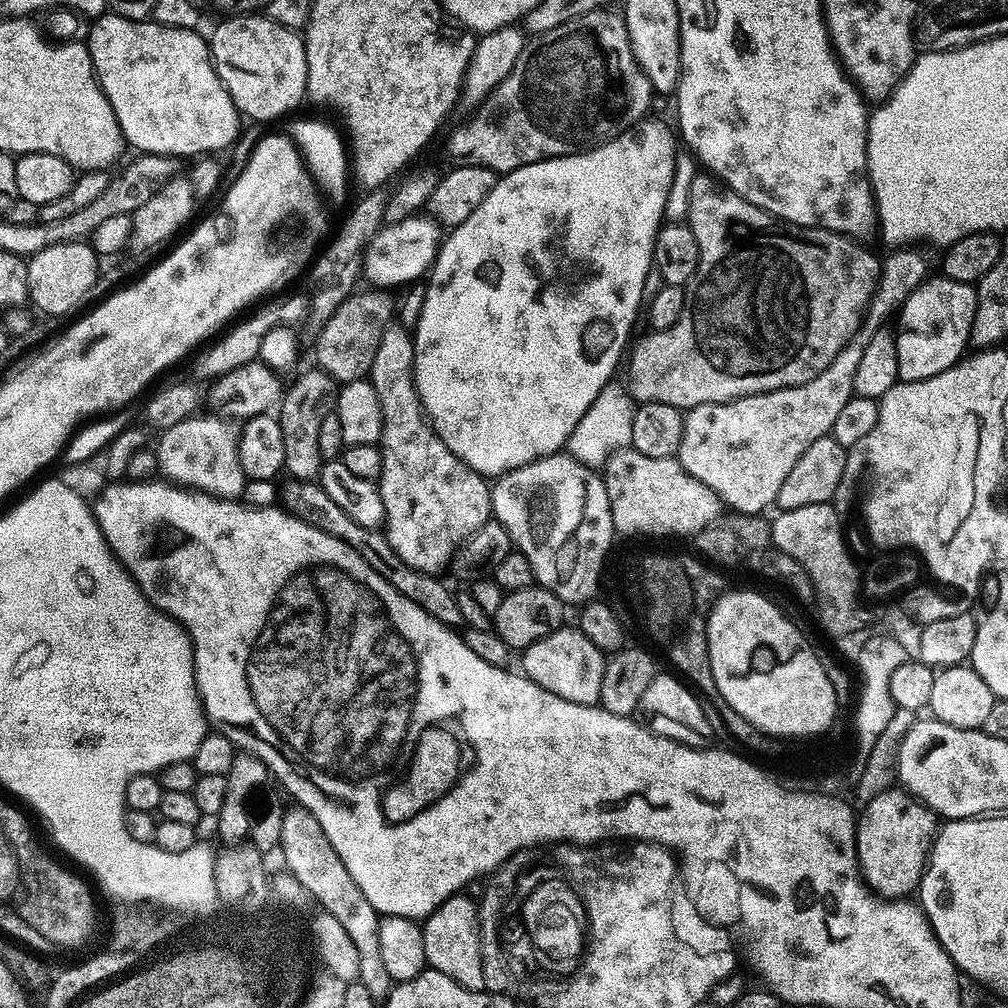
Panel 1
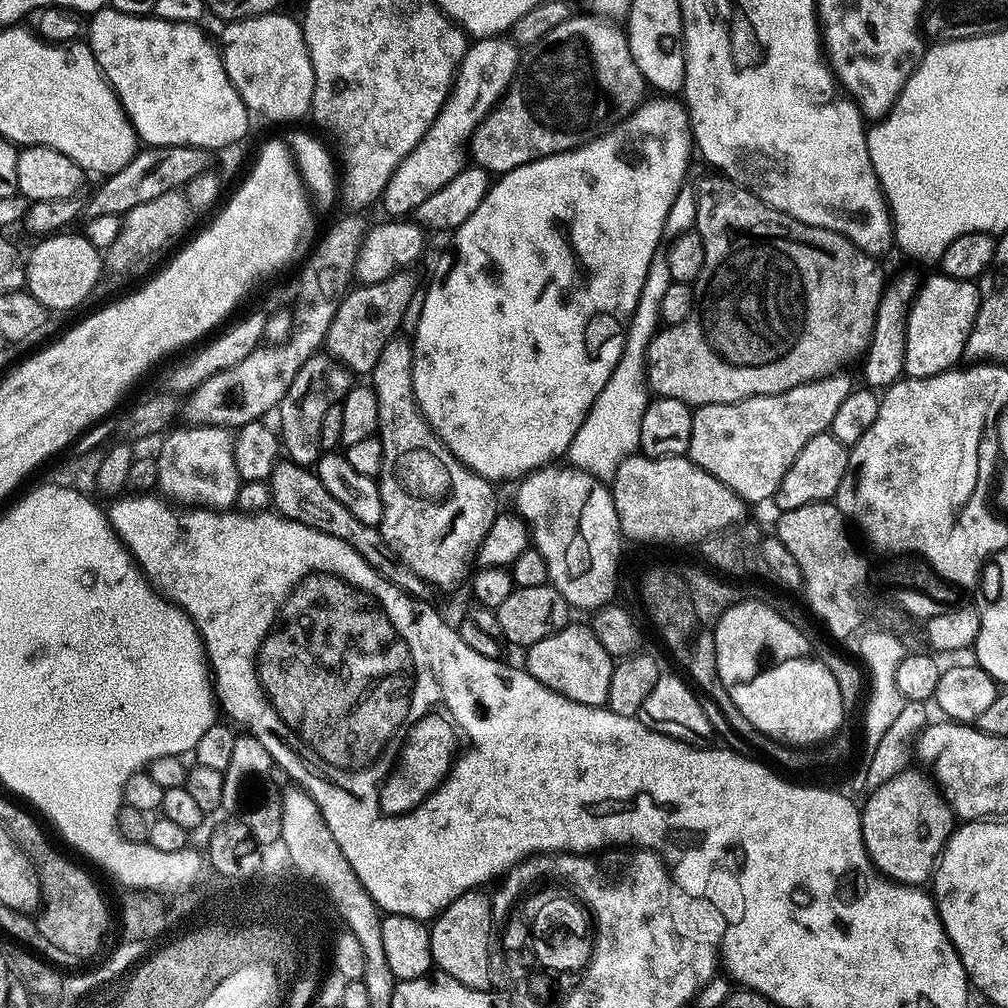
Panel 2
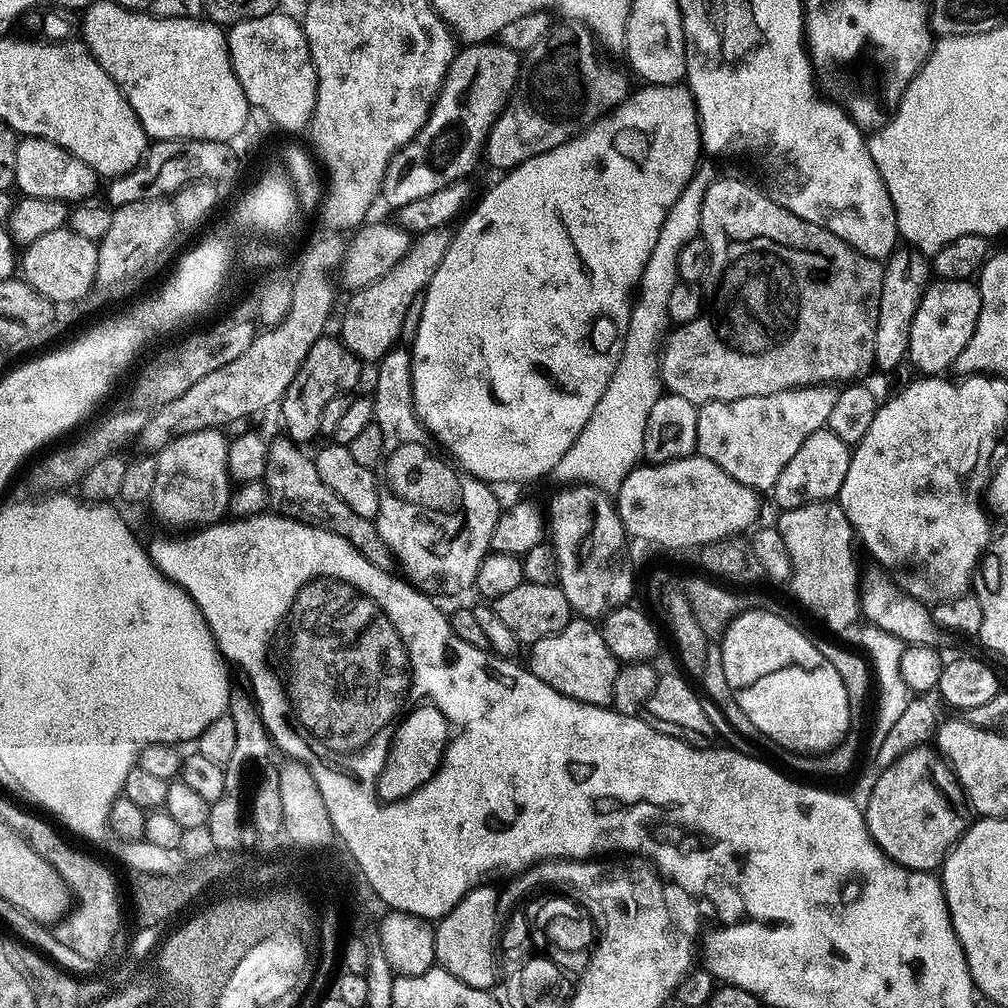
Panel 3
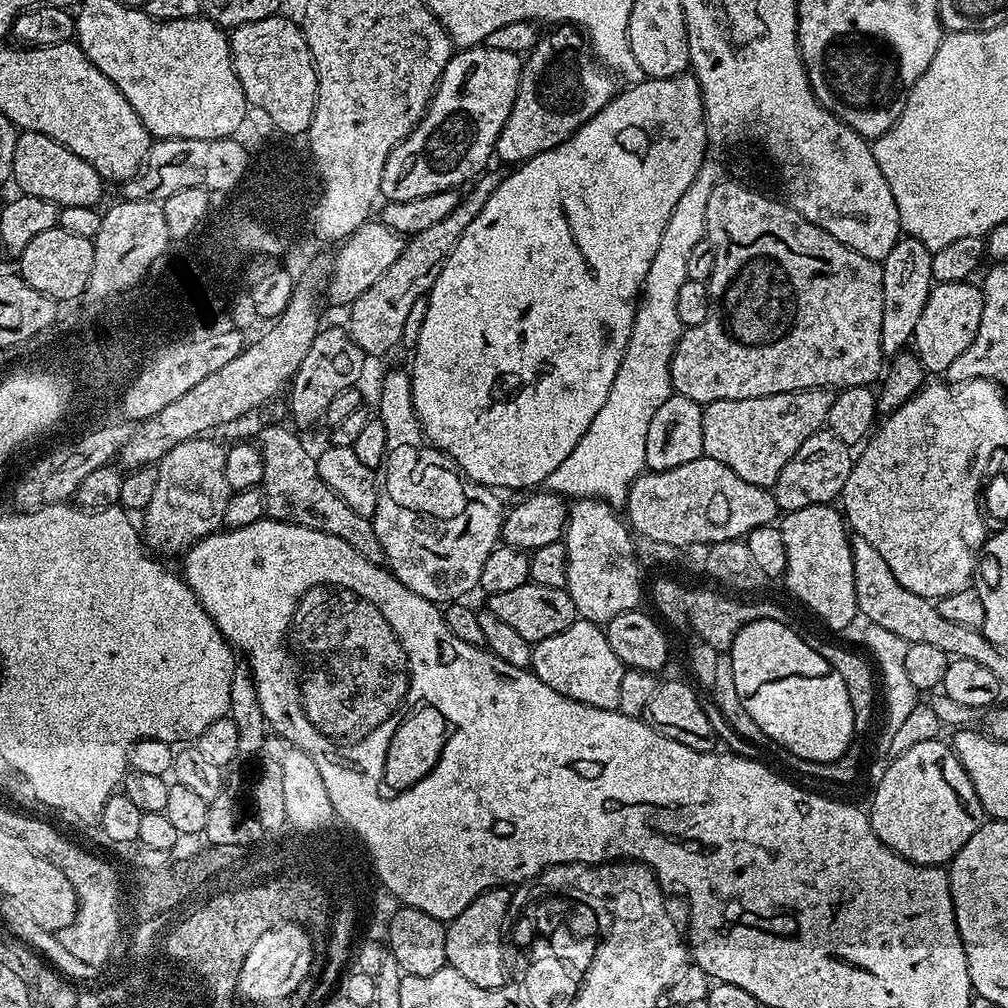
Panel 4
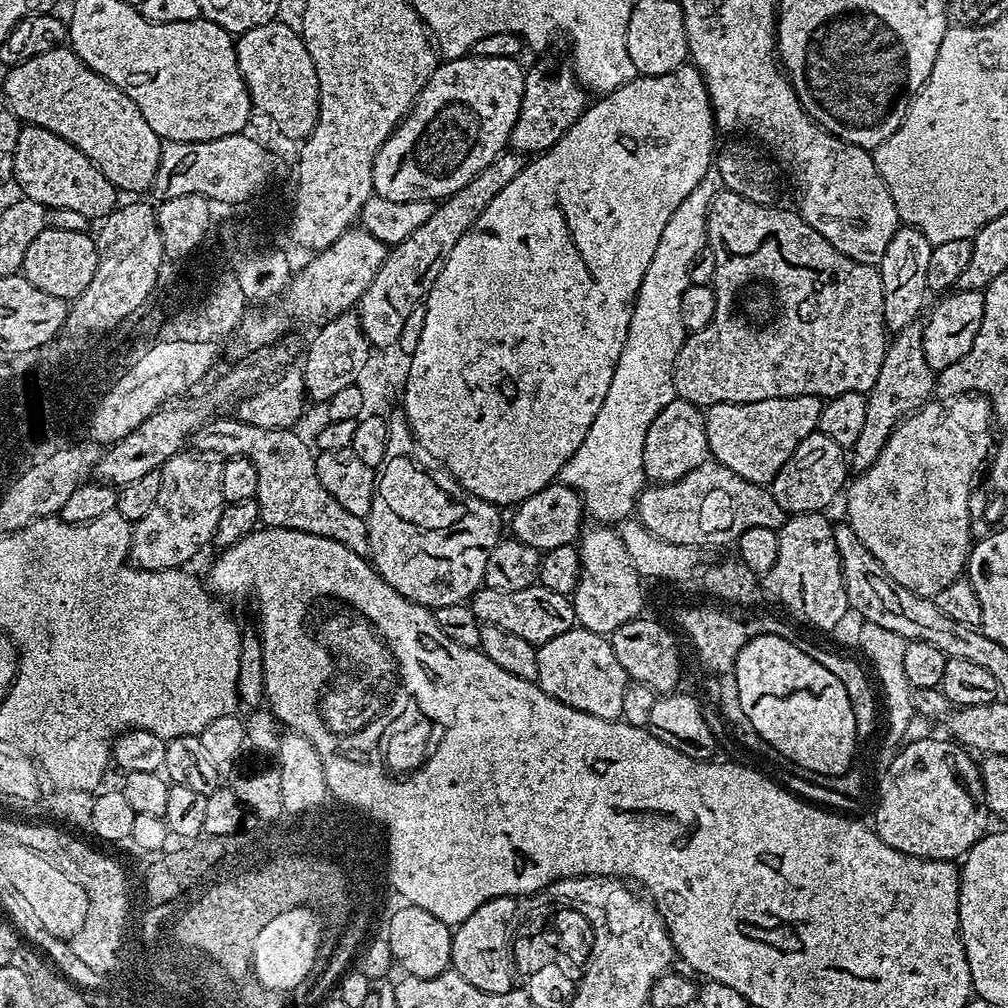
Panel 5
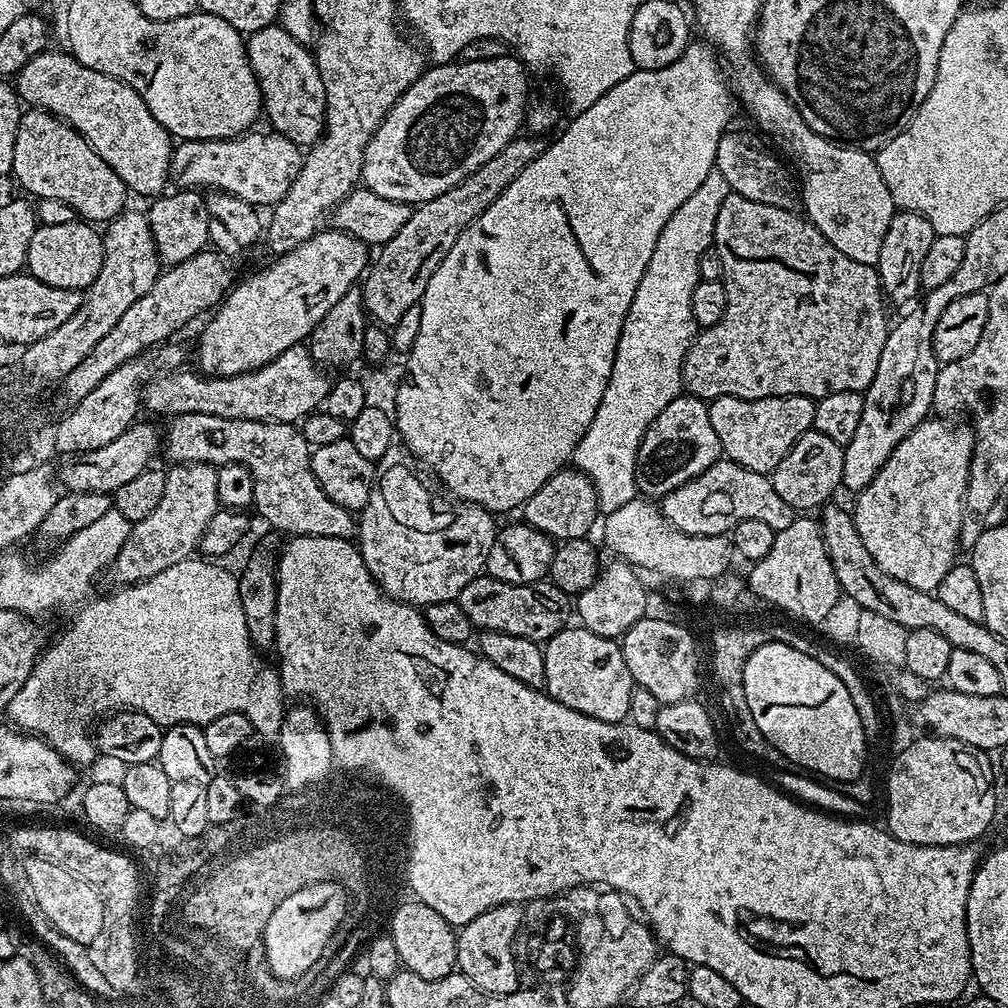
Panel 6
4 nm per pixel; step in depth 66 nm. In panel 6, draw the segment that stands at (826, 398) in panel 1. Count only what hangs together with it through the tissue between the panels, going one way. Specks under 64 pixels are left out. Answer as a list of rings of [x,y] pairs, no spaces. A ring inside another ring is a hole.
[[[719,396],[708,404],[710,426],[714,428],[720,451],[727,459],[742,465],[746,470],[771,474],[794,444],[813,427],[816,403],[809,396],[771,396],[757,400]]]

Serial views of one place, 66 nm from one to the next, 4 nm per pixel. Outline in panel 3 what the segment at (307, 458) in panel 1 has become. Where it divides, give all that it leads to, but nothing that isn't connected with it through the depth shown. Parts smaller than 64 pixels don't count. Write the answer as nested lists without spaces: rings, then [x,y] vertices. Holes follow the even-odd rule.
[[[325,334],[320,337],[318,342],[314,342],[314,346],[310,346],[310,354],[306,354],[306,358],[302,362],[302,366],[298,370],[298,374],[294,374],[294,382],[290,382],[290,386],[286,390],[286,394],[280,399],[278,411],[284,419],[283,431],[289,440],[299,446],[307,446],[312,439],[320,436],[320,427],[322,426],[322,410],[326,410],[326,406],[330,403],[330,398],[341,394],[351,393],[351,388],[355,389],[359,382],[359,374],[362,367],[361,361],[357,360],[352,353],[344,349],[344,345],[331,335]]]

